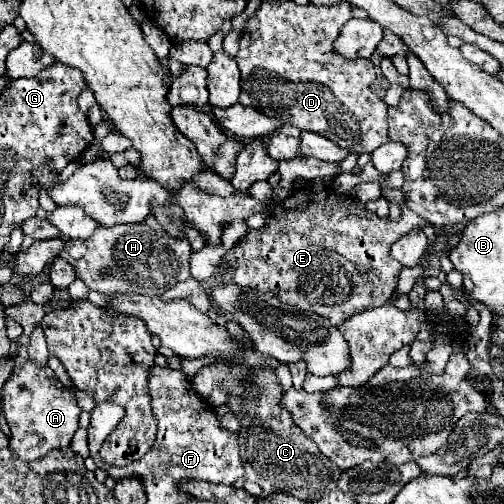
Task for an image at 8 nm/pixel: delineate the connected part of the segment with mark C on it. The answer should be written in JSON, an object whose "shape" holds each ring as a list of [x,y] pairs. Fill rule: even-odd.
{"shape":[[[257,366],[253,370],[253,386],[265,388],[265,394],[259,398],[245,400],[245,394],[229,394],[229,410],[239,416],[243,428],[239,432],[241,460],[245,466],[245,478],[257,482],[267,492],[287,492],[289,496],[301,500],[315,500],[337,488],[337,478],[341,470],[327,460],[313,440],[309,440],[301,428],[291,420],[291,414],[279,408],[281,388],[271,368]]]}

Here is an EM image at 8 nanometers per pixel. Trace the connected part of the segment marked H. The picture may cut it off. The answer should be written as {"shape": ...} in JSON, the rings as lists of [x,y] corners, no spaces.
{"shape":[[[119,224],[111,228],[99,226],[91,240],[69,240],[59,256],[75,268],[77,278],[91,290],[107,296],[123,292],[161,296],[167,288],[191,276],[191,254],[189,240],[167,236],[167,232],[157,232],[147,224]]]}

